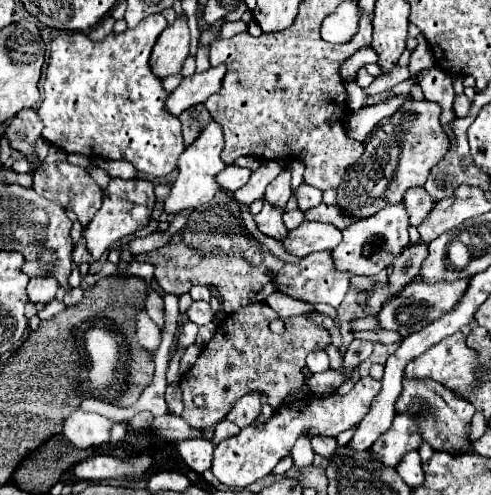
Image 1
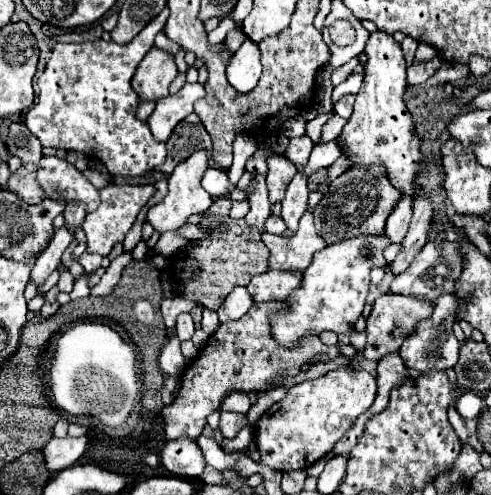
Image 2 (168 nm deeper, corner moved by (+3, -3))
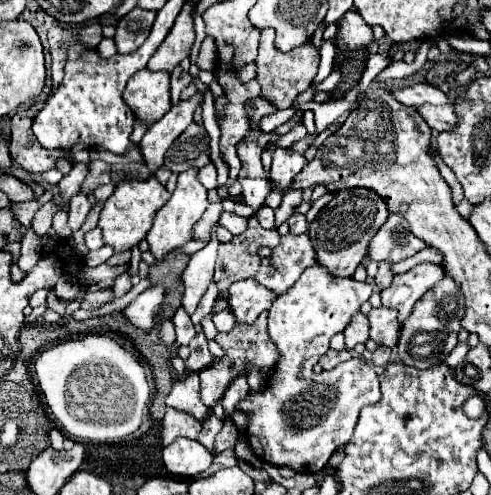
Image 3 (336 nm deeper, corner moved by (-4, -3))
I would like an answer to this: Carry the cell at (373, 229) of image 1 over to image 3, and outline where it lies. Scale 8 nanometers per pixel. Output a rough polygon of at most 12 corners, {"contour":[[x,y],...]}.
{"contour":[[313,264],[269,308],[281,360],[237,406],[263,462],[319,472],[379,376],[319,374],[369,282]]}

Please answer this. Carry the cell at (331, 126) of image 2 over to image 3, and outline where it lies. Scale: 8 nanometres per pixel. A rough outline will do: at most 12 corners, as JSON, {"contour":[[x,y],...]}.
{"contour":[[279,148],[269,170],[271,184],[287,192],[307,158]]}

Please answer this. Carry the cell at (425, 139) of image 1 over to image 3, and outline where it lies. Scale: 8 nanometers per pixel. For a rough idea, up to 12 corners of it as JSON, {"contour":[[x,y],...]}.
{"contour":[[369,188],[339,190],[309,226],[317,262],[353,276],[385,224]]}

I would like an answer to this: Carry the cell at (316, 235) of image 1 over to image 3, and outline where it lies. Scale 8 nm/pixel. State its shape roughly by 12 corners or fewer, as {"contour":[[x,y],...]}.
{"contour":[[285,234],[255,280],[281,296],[315,264],[309,234]]}

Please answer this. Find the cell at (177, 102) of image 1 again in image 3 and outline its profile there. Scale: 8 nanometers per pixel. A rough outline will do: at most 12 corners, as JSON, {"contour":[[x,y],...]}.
{"contour":[[203,94],[179,100],[139,146],[151,172],[193,122]]}

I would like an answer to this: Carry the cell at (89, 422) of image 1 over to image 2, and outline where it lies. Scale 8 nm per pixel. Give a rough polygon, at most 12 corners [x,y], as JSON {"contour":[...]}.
{"contour":[[52,438],[44,448],[50,478],[84,454],[88,438]]}

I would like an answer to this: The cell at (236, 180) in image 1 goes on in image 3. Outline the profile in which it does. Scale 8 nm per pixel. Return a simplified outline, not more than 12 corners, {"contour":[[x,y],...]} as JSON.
{"contour":[[213,164],[199,170],[199,180],[207,190],[217,188],[217,168]]}

